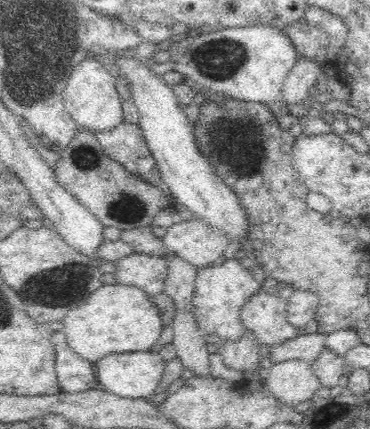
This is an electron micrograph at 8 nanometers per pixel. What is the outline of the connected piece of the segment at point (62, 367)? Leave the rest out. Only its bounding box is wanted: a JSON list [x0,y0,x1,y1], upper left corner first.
[52,330,99,393]

